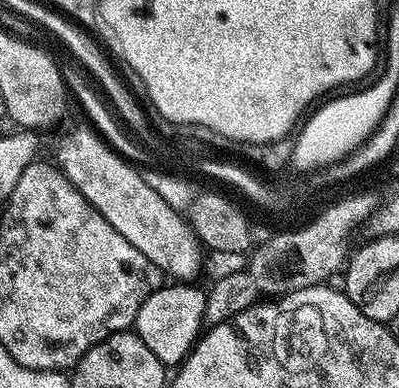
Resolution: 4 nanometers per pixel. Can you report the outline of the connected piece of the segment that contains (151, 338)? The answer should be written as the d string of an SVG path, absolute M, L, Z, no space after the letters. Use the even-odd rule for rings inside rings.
M162 284L147 300L143 300L143 308L139 308L139 316L135 323L135 333L155 352L155 356L166 368L176 368L184 362L193 347L197 345L202 333L205 321L205 296L206 291L200 290L197 284Z

